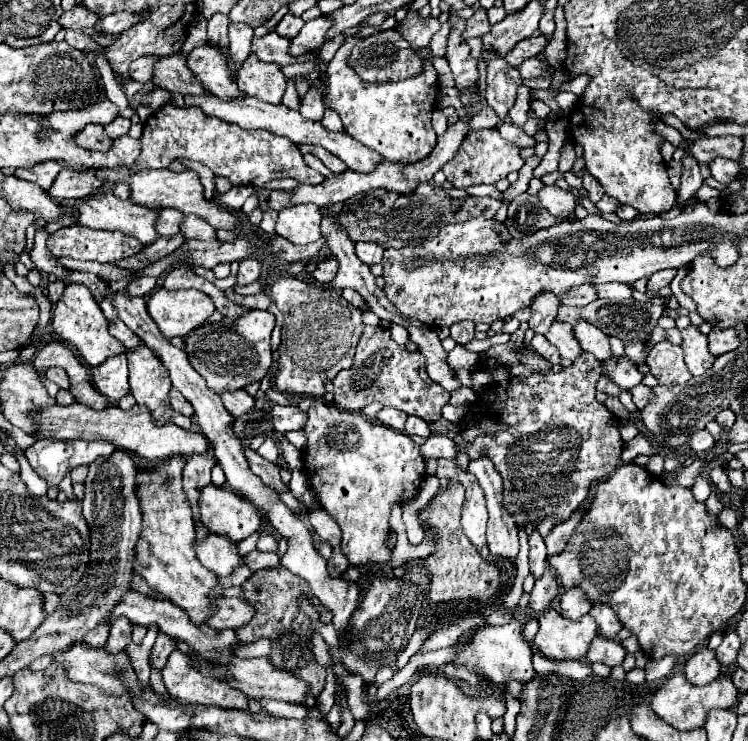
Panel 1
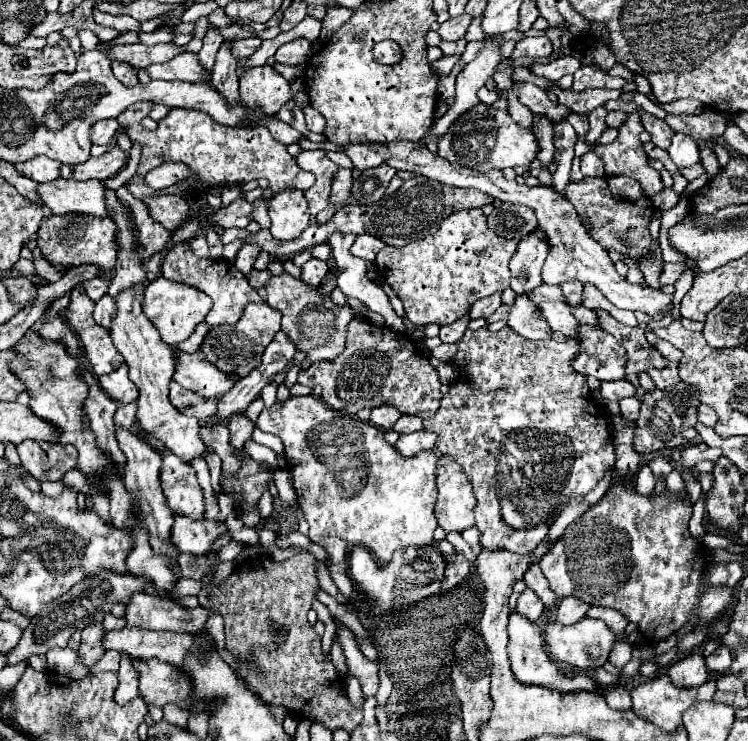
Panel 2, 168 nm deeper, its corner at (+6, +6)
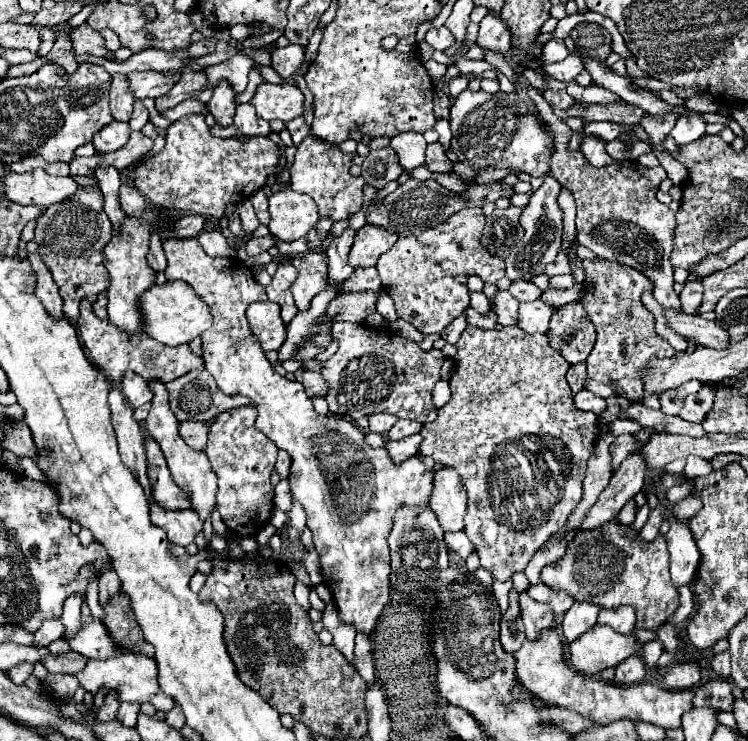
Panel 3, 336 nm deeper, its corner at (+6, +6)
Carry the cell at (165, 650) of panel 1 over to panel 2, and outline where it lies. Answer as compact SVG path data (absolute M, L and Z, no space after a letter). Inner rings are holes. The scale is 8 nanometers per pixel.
M127 654L121 656L121 668L117 672L117 678L119 678L119 686L117 686L113 698L119 706L123 706L125 702L131 702L137 696L137 684L139 684L137 670L133 668L131 656L127 656Z

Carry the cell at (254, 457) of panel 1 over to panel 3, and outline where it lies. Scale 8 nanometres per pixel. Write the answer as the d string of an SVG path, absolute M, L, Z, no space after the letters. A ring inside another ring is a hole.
M183 422L179 426L179 434L191 448L205 450L207 436L209 436L209 424L207 422Z

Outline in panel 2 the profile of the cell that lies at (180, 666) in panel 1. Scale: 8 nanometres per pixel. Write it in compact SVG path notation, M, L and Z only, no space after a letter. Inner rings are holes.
M133 660L133 666L139 674L139 696L145 704L165 706L169 702L187 710L191 706L191 684L179 674L179 670L167 662L153 660Z

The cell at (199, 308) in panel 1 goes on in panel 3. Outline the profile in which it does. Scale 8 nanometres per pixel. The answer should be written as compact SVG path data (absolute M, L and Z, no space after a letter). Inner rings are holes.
M165 282L147 290L143 294L143 314L147 314L147 334L165 346L189 344L213 324L209 306L197 298L187 282Z

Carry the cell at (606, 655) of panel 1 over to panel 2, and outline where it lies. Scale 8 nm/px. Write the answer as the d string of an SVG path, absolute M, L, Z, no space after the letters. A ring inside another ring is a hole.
M617 640L611 654L609 654L609 662L615 666L615 668L623 668L629 660L631 660L631 652L633 652L633 646L629 646L627 642L623 640Z

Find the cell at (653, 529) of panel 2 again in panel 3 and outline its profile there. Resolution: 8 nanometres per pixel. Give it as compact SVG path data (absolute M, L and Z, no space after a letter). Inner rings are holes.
M617 520L591 530L579 530L567 544L565 556L541 570L541 580L549 588L567 592L579 602L591 602L601 608L629 604L637 610L635 626L645 630L657 630L679 608L679 592L669 576L667 538L657 536L653 542L645 542L639 530Z

